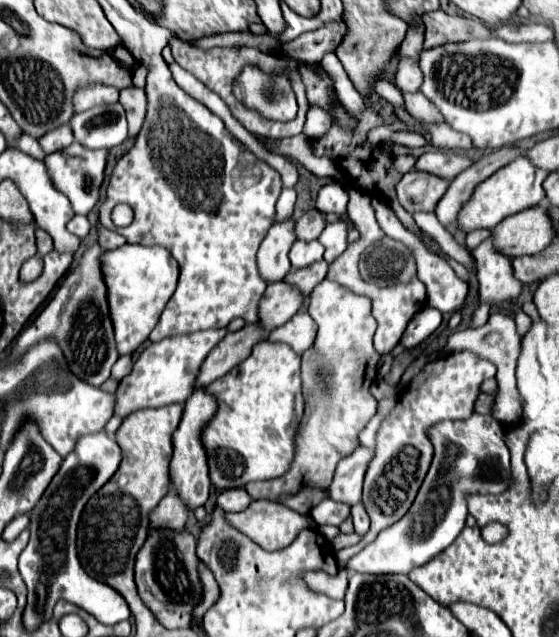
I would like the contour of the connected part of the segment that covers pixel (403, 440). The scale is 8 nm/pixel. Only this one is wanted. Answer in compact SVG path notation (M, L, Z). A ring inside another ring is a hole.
M452 352L444 358L436 358L428 362L412 382L402 390L400 402L394 412L382 422L382 428L376 436L376 458L370 462L364 478L364 498L362 504L372 520L368 534L356 544L346 550L338 552L338 560L346 562L354 554L358 554L364 546L368 546L380 530L398 522L408 508L412 506L420 484L426 478L430 468L434 448L428 438L428 430L436 422L444 420L464 420L474 414L474 402L480 394L480 386L486 378L496 374L496 366L480 358L474 352Z

